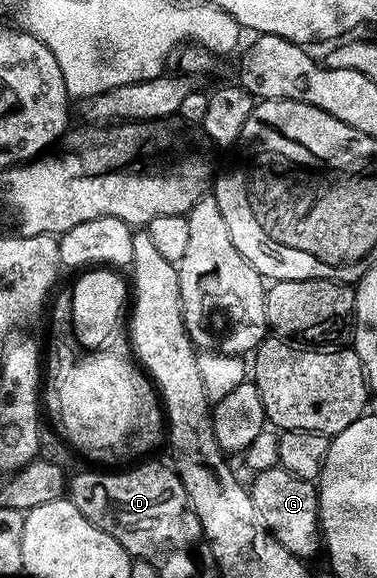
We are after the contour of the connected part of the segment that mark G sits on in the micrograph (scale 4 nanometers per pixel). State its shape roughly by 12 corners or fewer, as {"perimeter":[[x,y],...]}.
{"perimeter":[[280,464],[255,480],[266,528],[310,560],[327,541],[322,490]]}

